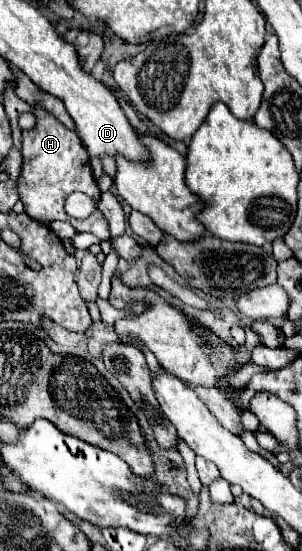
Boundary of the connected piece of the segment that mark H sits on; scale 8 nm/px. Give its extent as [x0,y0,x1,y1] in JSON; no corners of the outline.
[19,109,109,241]

